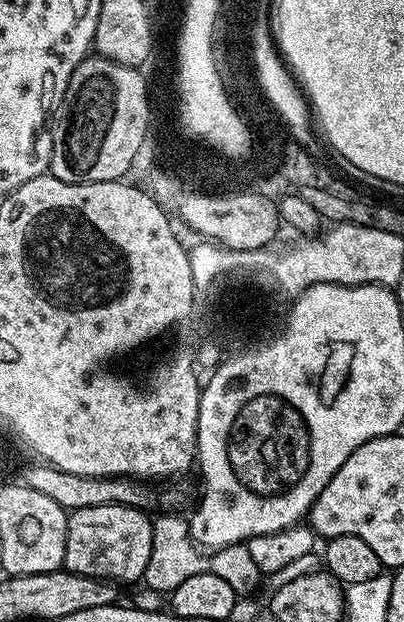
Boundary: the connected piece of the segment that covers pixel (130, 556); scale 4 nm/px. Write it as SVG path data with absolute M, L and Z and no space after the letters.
M121 503L72 512L68 516L69 532L65 534L64 570L117 585L137 583L151 560L154 520L145 513L142 508L124 507Z

